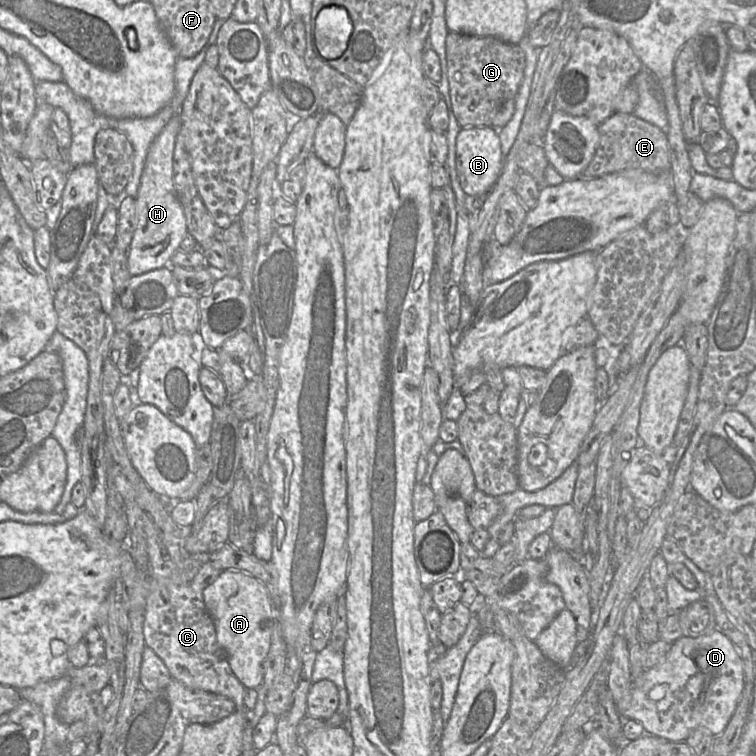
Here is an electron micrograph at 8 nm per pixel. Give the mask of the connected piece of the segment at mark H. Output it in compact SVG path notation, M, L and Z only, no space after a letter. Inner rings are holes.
M174 115L154 139L147 151L138 192L135 196L137 227L127 250L127 266L131 276L169 265L171 256L179 249L181 240L187 232L185 214L173 183L173 153L180 130L180 123L180 116Z

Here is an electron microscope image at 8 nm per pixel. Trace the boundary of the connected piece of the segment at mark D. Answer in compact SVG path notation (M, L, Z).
M718 629L699 637L682 636L673 644L660 664L633 679L630 690L617 703L624 720L640 722L645 730L668 742L686 741L692 730L706 727L716 737L729 724L744 691L743 661L732 641Z

